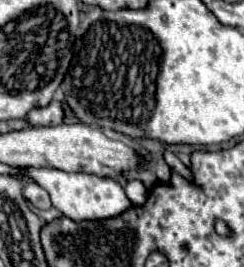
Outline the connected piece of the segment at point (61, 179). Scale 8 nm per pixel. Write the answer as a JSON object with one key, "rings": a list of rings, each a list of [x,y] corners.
{"rings":[[[27,169],[25,175],[31,175],[37,185],[41,185],[53,201],[53,207],[57,207],[65,217],[73,221],[93,221],[93,219],[109,219],[113,215],[121,215],[121,211],[127,211],[131,207],[131,201],[127,199],[123,187],[109,179],[109,177],[97,177],[89,173],[65,173],[59,169]]]}

